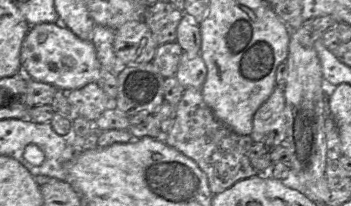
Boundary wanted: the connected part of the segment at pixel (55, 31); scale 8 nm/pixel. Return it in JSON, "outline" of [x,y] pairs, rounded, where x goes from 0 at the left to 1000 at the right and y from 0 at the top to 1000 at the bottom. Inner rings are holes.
{"outline":[[[145,112],[105,117],[83,136],[60,228],[60,306],[74,374],[142,408],[182,447],[274,398],[291,335],[262,199],[231,194],[188,126]],[[191,282],[205,286],[199,320],[185,311]]]}

